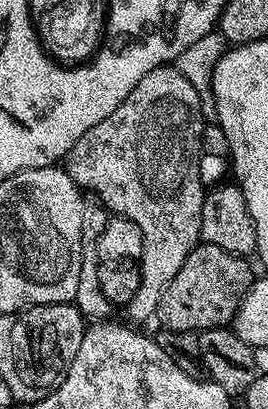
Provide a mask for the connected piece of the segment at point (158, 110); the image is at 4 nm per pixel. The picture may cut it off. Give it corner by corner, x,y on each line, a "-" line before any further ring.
178,67
155,68
133,86
129,98
125,98
105,122
97,122
93,130
79,139
65,164
73,182
88,193
96,192
108,213
137,222
143,235
142,267
163,268
163,284
177,278
177,270
185,266
185,258
189,258
201,240
199,231
205,185
199,173
199,156
203,152
204,123
201,98
197,90
193,90
193,82
189,82

